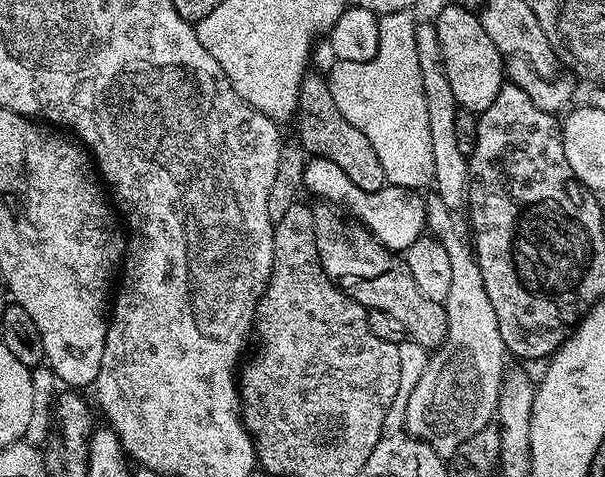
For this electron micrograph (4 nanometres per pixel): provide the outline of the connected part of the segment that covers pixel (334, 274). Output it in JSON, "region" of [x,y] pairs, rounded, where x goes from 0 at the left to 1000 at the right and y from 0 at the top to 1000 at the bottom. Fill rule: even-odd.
{"region":[[[542,426],[519,428],[516,442],[521,459],[517,482],[524,503],[524,524],[531,537],[531,558],[557,602],[603,648],[640,652],[640,660],[646,660],[646,669],[666,677],[674,713],[693,719],[701,732],[711,736],[727,727],[739,702],[739,652],[731,633],[706,627],[706,618],[699,618],[699,610],[693,610],[686,585],[679,585],[679,568],[669,558],[668,537],[658,535],[651,524],[621,505],[615,488],[595,463],[579,459],[569,444],[559,442]]]}

